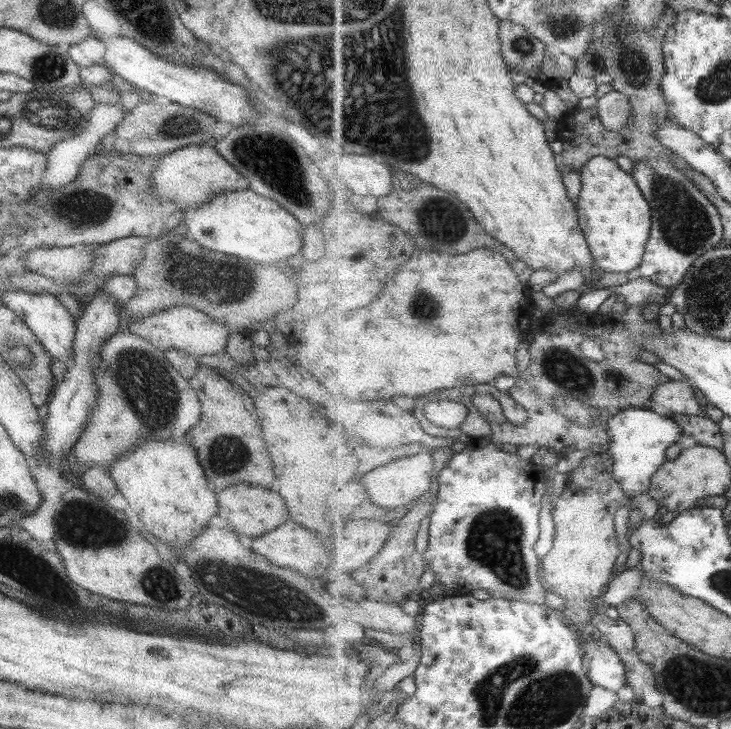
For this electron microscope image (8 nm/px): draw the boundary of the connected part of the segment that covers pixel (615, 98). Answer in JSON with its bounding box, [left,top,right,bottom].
[597,88,631,132]

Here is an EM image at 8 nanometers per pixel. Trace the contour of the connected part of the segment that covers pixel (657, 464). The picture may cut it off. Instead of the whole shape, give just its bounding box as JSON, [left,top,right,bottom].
[606,407,684,496]

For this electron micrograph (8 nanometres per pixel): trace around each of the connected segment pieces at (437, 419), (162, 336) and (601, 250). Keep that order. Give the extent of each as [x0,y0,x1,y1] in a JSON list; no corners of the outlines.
[[423,399,471,429],[126,306,233,357],[577,156,652,274]]

